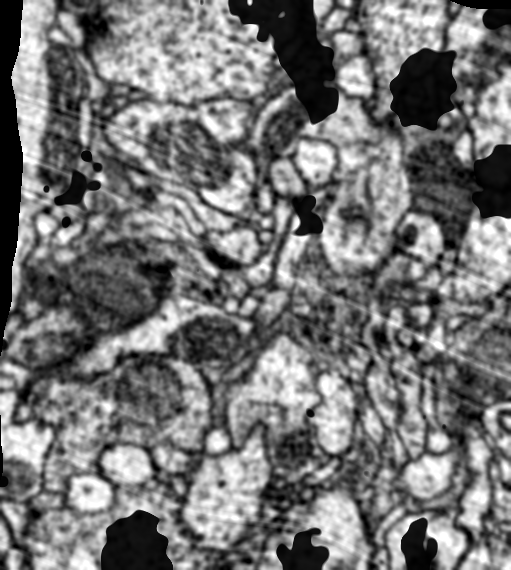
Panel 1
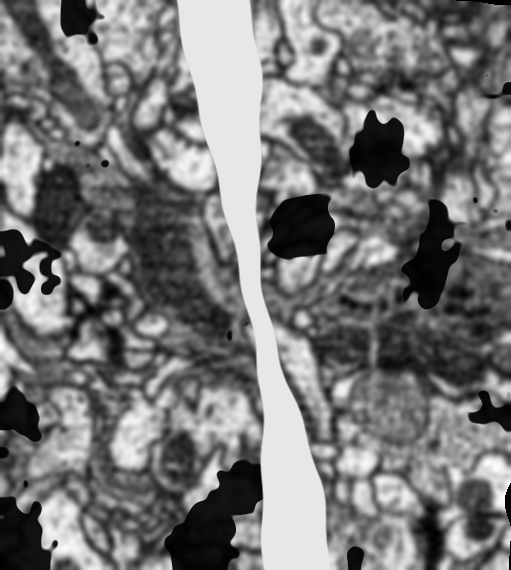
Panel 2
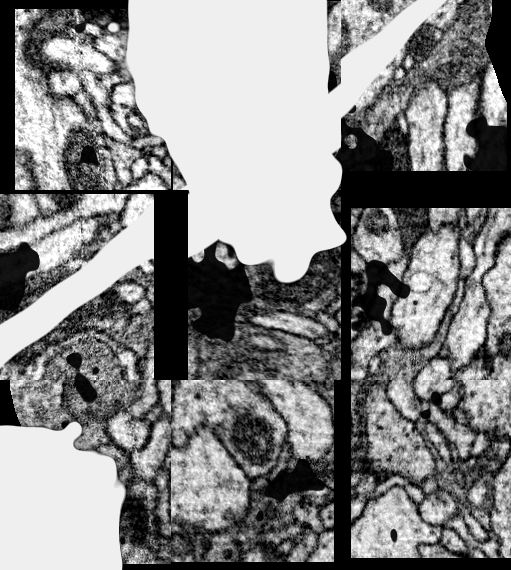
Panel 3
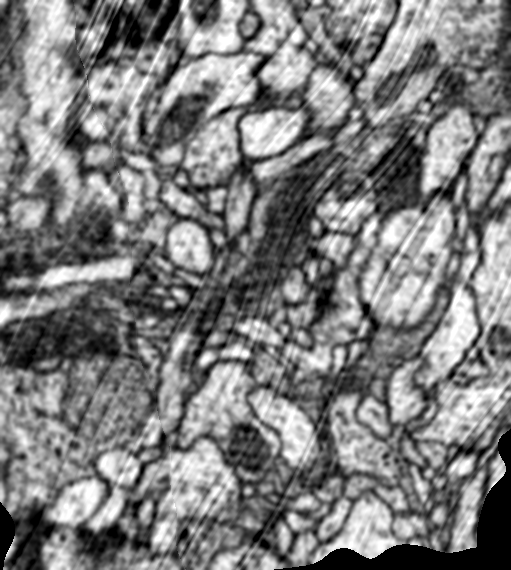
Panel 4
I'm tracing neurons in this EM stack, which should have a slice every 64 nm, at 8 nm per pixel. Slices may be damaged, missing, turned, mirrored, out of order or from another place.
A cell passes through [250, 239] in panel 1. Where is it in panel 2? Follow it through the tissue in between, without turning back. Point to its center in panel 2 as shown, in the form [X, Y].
[297, 267]

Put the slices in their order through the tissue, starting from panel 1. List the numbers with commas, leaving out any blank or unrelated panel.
1, 2, 4, 3

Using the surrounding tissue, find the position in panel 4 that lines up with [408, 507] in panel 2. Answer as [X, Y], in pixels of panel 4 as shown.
[57, 512]

